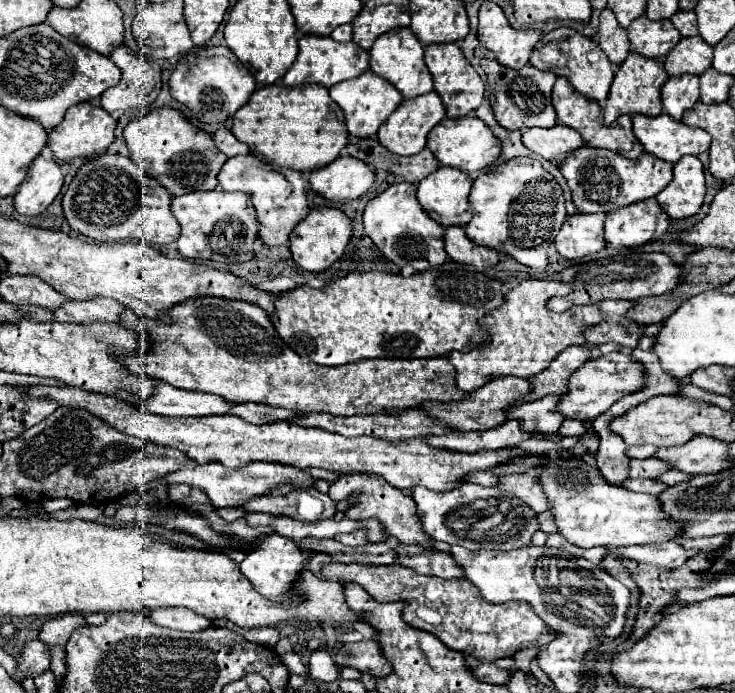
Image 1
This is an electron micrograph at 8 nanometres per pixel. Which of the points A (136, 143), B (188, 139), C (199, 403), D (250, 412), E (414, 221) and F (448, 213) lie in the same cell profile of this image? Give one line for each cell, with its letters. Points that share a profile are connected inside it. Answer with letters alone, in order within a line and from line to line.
A B
C
D
E
F

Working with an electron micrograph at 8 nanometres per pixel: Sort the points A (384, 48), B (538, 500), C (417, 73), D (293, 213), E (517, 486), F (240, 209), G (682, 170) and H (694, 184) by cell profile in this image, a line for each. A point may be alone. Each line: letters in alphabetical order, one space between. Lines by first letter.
A C
B E
D
F
G H

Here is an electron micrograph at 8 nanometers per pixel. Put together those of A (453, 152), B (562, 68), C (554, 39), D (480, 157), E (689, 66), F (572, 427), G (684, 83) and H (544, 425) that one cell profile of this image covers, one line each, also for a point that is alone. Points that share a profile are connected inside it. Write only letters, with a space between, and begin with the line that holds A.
A D
B C
E
F
G
H

